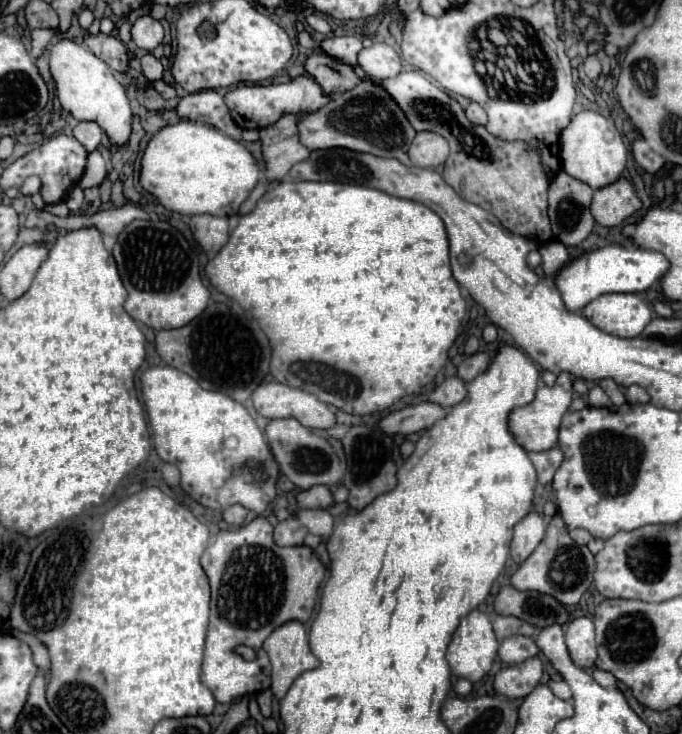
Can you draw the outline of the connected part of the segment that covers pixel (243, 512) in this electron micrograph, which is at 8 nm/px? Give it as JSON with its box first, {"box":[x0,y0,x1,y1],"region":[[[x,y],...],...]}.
{"box":[223,504,247,526],"region":[[[235,504],[235,506],[229,506],[225,512],[223,512],[223,520],[231,526],[241,526],[247,518],[247,508],[241,506],[241,504]]]}

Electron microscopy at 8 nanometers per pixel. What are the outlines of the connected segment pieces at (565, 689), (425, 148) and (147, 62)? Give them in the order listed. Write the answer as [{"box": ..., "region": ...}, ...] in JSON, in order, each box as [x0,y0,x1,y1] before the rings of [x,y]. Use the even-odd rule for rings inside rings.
[{"box":[549,680,571,700],"region":[[[549,680],[549,688],[553,690],[553,694],[557,694],[557,698],[563,698],[563,700],[571,698],[571,690],[569,690],[569,686],[563,680],[559,680],[559,682]]]},{"box":[409,132,449,168],"region":[[[419,132],[409,148],[409,158],[419,168],[437,168],[449,156],[449,144],[445,138],[433,132]]]},{"box":[141,54,163,82],"region":[[[145,54],[141,58],[141,66],[143,66],[143,74],[149,82],[155,82],[155,80],[161,80],[161,74],[163,74],[163,66],[161,62],[153,56],[153,54]]]}]

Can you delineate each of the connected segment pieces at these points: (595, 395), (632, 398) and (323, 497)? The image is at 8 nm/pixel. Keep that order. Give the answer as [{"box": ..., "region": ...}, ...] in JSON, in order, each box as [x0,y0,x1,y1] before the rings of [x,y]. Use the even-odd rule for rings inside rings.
[{"box":[587,386,609,406],"region":[[[593,386],[593,388],[589,390],[587,402],[593,404],[593,406],[605,406],[605,404],[609,404],[609,398],[607,398],[607,394],[605,394],[599,386]]]},{"box":[627,386,649,404],"region":[[[629,386],[627,388],[627,402],[629,404],[645,404],[645,402],[649,402],[649,394],[641,388],[641,386]]]},{"box":[295,486,333,508],"region":[[[311,486],[309,490],[301,490],[295,494],[299,508],[329,508],[333,504],[333,496],[327,486]]]}]

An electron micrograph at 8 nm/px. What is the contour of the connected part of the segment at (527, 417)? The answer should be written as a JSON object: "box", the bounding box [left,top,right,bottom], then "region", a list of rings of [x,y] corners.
{"box":[509,372,573,452],"region":[[[561,372],[553,386],[539,386],[533,402],[525,406],[517,406],[509,414],[509,432],[513,434],[515,442],[527,452],[543,452],[543,450],[555,448],[559,424],[571,404],[571,396],[573,396],[573,388],[571,388],[571,378],[567,372]]]}

